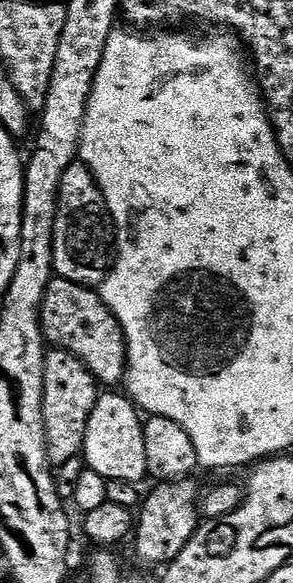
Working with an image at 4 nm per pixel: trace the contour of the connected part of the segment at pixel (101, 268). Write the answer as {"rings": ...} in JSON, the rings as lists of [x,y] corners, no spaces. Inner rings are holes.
{"rings":[[[76,159],[65,175],[61,175],[57,219],[53,227],[55,277],[88,287],[102,286],[103,280],[111,274],[116,256],[115,224],[111,221],[105,195],[89,166]]]}

